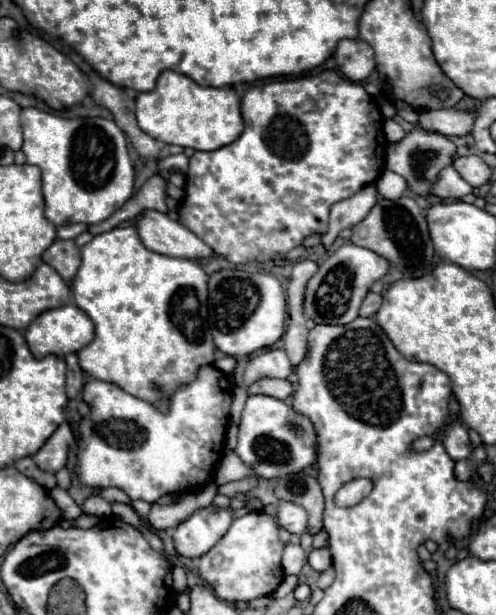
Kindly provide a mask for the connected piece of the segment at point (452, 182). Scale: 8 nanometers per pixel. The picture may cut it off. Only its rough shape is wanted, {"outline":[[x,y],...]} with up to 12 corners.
{"outline":[[453,167],[437,175],[433,195],[461,199],[473,187]]}

